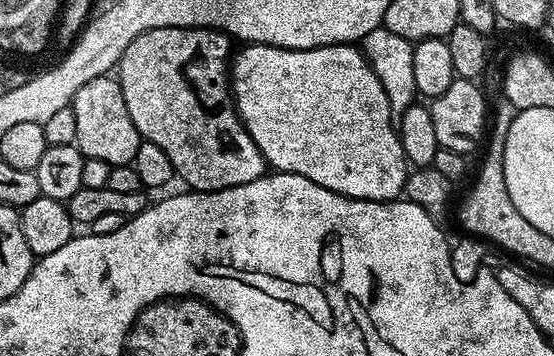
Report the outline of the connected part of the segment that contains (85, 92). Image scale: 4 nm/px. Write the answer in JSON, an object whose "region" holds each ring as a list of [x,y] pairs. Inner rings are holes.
{"region":[[[116,75],[91,78],[87,86],[79,86],[79,94],[75,94],[71,107],[76,121],[75,143],[85,159],[99,158],[99,162],[107,162],[111,166],[132,164],[142,138],[135,122],[131,122],[127,102],[123,102],[121,82]]]}

